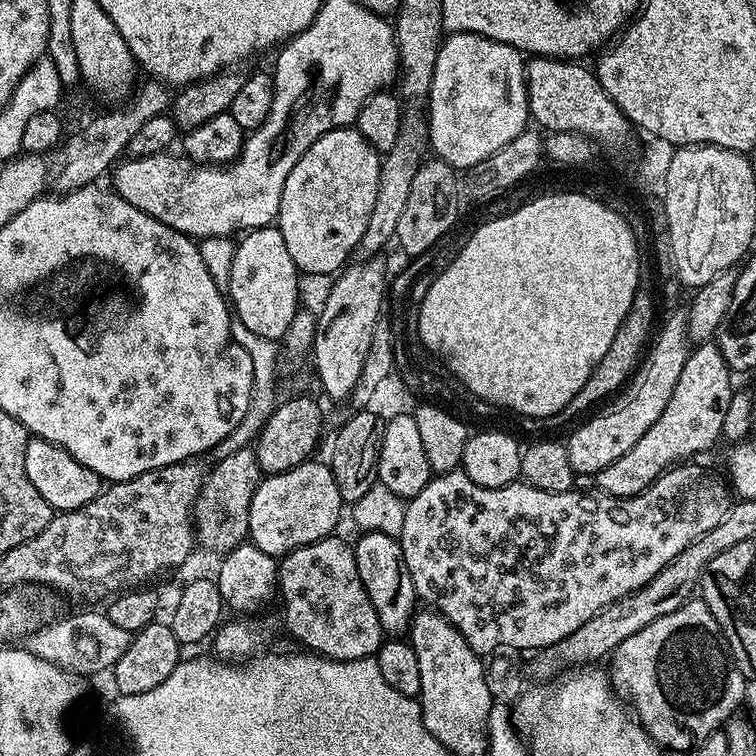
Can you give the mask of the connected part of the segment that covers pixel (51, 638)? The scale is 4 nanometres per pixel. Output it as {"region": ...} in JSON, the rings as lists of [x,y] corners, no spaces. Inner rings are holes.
{"region":[[[103,611],[76,612],[73,616],[57,618],[50,624],[44,625],[26,638],[28,651],[38,658],[46,658],[46,662],[57,664],[68,672],[107,673],[126,654],[126,646],[130,646],[133,633],[122,630],[122,626],[114,626],[110,618]]]}

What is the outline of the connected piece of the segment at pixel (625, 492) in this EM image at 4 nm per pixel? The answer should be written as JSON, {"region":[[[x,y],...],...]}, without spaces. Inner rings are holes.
{"region":[[[714,342],[697,344],[691,349],[686,358],[686,366],[682,366],[682,374],[678,378],[678,386],[674,386],[674,394],[670,402],[666,402],[666,410],[662,410],[662,418],[634,442],[631,450],[626,450],[618,462],[610,462],[606,470],[602,470],[595,478],[594,484],[601,492],[609,492],[612,496],[636,496],[642,490],[650,487],[659,476],[668,471],[669,468],[687,461],[689,458],[696,458],[699,452],[704,452],[715,440],[721,439],[722,421],[726,419],[726,410],[730,407],[730,398],[734,391],[732,385],[734,379],[726,358],[720,352],[720,347]]]}

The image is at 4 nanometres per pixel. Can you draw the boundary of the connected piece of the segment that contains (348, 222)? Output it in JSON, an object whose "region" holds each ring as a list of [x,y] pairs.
{"region":[[[349,126],[322,134],[322,138],[318,138],[318,142],[314,142],[314,146],[310,146],[298,162],[294,162],[294,170],[290,170],[286,186],[282,186],[278,227],[282,238],[286,238],[286,250],[290,250],[290,258],[294,258],[301,273],[331,277],[349,263],[348,255],[359,249],[378,193],[381,159],[381,153],[376,152],[366,138],[362,138],[360,131],[355,126]]]}

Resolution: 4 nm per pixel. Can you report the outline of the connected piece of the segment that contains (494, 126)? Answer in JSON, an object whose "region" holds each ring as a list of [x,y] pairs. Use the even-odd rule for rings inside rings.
{"region":[[[473,32],[451,33],[438,50],[438,62],[434,62],[434,78],[426,97],[427,104],[427,143],[431,150],[433,148],[436,151],[433,153],[439,159],[445,160],[451,168],[475,169],[491,161],[492,156],[498,154],[502,146],[506,146],[506,142],[514,142],[514,138],[518,138],[518,134],[522,134],[529,127],[528,74],[525,57],[509,44],[494,42]]]}

